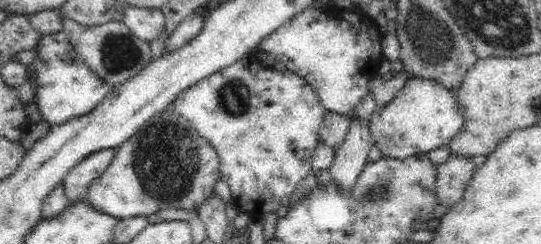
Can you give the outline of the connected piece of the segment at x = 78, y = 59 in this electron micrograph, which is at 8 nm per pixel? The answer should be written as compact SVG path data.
M64 31L43 35L35 48L38 53L27 73L36 73L38 90L34 102L43 120L51 125L62 124L92 112L93 108L114 92L110 83L104 82L96 72L90 70Z

